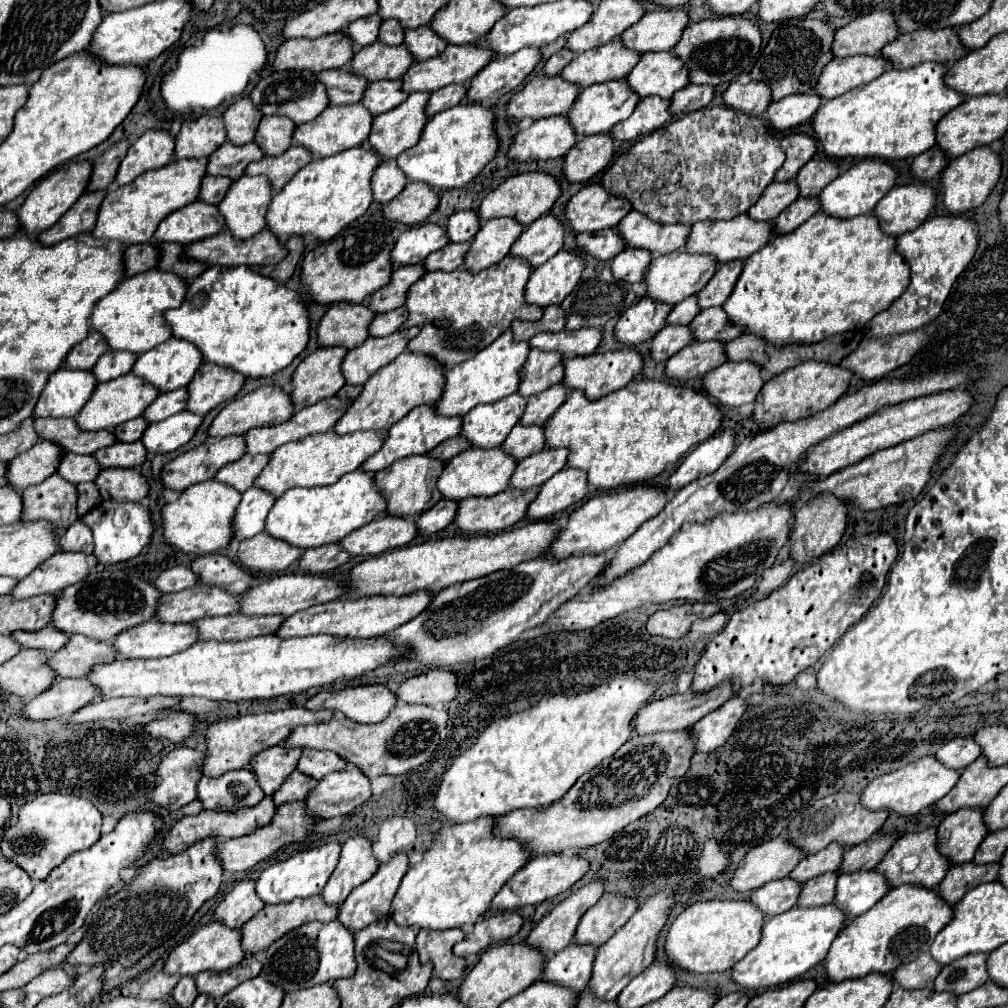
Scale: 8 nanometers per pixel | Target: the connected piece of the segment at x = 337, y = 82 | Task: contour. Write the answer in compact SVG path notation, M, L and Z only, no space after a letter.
M330 69L318 73L320 83L326 87L326 95L330 99L330 105L350 105L358 103L364 95L364 89L368 81L364 77L354 75L350 69Z

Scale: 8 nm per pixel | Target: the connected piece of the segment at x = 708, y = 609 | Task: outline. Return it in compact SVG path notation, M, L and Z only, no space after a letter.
M684 603L684 605L672 605L668 609L660 609L648 619L648 633L650 635L662 635L670 639L684 637L694 621L712 617L720 611L720 603Z

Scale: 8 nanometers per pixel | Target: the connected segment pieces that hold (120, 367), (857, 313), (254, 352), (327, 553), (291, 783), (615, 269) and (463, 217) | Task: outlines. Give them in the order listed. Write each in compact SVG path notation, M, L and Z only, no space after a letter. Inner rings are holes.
M106 351L92 367L92 375L96 375L96 381L110 381L124 373L130 373L134 361L136 355L128 351Z
M816 213L796 231L772 237L768 245L746 259L744 271L740 273L732 295L724 303L728 321L742 327L742 333L758 335L774 347L818 343L820 339L828 339L828 335L862 329L876 313L884 311L894 299L898 299L910 281L908 263L896 253L894 243L894 237L880 231L874 215L838 219Z
M246 265L208 267L188 285L182 305L164 311L164 319L172 329L172 337L194 343L206 363L230 367L254 379L278 373L290 365L308 343L308 313L300 295L274 279L254 273ZM216 281L222 283L220 291L212 289ZM198 291L208 293L202 309L196 309L190 301Z
M332 543L332 545L316 547L316 551L304 551L302 557L298 559L298 567L302 573L308 575L324 575L346 563L344 559L346 553L342 553L342 549L336 543Z
M296 771L296 775L290 775L288 783L284 783L272 795L272 799L276 805L284 805L284 803L292 803L292 801L304 801L312 793L316 783L318 781L314 781L310 775L302 775L300 771Z
M624 249L620 255L616 255L612 259L612 275L616 275L616 279L636 283L636 281L640 281L644 277L650 259L652 257L648 255L648 251Z
M460 211L448 219L446 235L450 243L464 243L472 239L478 229L480 229L480 221L476 217L476 211Z

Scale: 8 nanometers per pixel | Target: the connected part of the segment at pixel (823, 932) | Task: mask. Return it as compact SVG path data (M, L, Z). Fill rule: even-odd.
M834 905L810 909L792 907L786 913L770 917L762 927L760 943L744 959L740 959L740 963L734 963L732 981L744 989L762 989L800 977L826 957L828 947L844 927L844 921L844 913Z

